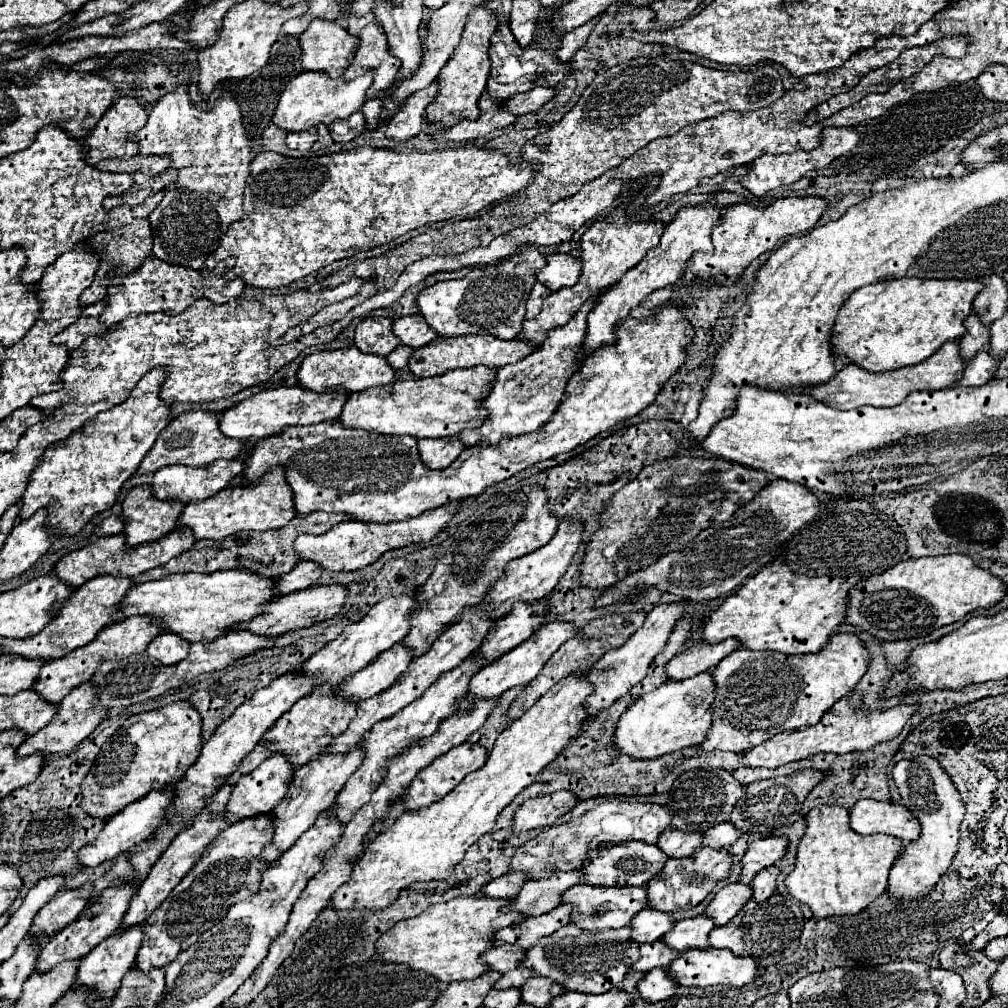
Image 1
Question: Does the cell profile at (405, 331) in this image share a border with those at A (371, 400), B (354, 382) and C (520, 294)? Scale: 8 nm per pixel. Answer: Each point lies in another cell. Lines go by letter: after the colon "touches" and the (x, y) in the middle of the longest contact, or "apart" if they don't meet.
A: apart
B: apart
C: touches (427, 323)

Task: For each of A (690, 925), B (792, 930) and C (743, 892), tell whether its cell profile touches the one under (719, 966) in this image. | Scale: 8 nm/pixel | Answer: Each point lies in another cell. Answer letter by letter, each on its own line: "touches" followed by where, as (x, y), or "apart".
A: touches (695, 948)
B: touches (736, 955)
C: apart

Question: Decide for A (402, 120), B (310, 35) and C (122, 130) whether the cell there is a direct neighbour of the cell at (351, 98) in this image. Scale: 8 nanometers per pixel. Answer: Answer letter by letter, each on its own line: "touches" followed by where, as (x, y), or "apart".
A: apart
B: touches (323, 72)
C: apart

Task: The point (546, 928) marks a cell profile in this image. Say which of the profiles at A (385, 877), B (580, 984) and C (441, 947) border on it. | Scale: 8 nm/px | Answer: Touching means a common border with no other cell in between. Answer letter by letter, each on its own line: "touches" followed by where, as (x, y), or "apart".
A: apart
B: touches (549, 935)
C: touches (504, 927)

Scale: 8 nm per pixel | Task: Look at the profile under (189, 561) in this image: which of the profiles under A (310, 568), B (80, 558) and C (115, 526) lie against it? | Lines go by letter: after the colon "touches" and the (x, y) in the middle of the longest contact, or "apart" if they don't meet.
A: touches (291, 570)
B: touches (181, 553)
C: apart

